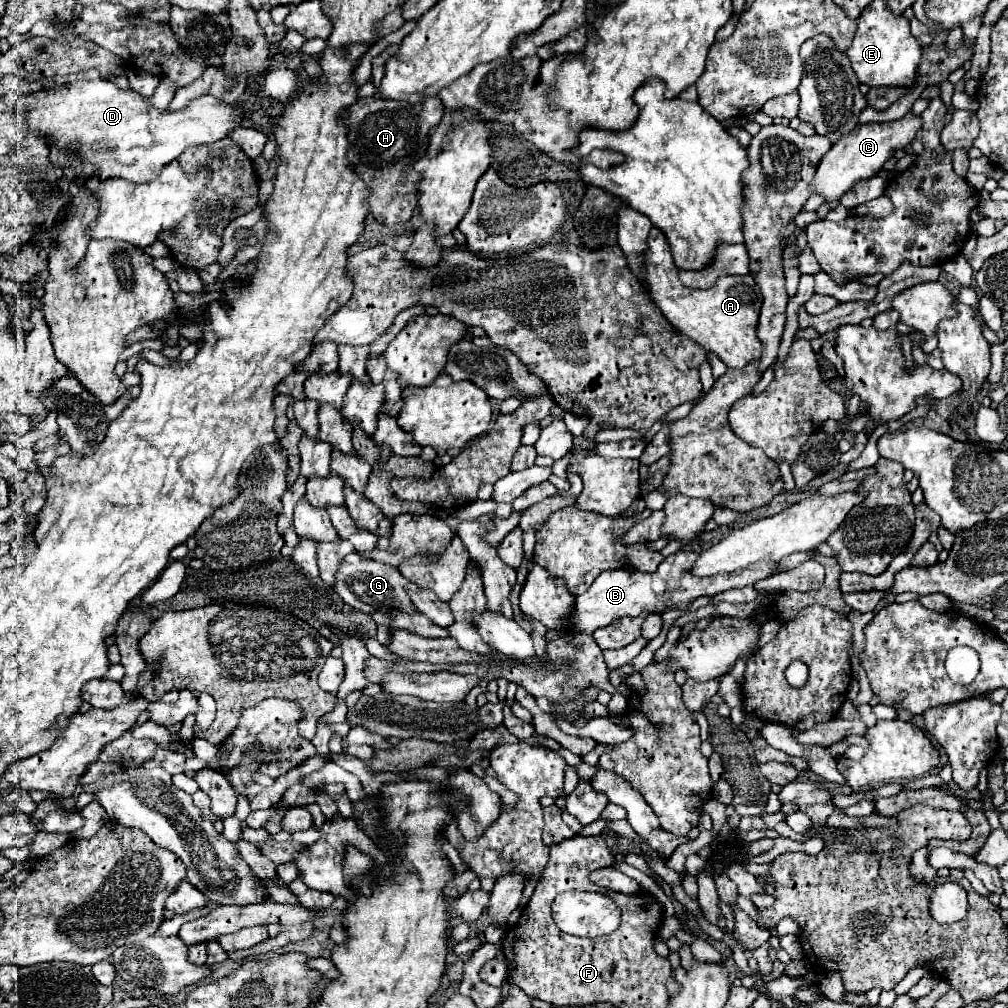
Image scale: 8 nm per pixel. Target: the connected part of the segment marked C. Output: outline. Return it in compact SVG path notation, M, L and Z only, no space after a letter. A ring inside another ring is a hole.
M907 113L905 117L901 117L897 121L857 125L851 133L843 135L831 147L831 151L823 157L821 165L817 167L815 179L813 179L813 191L823 193L827 203L837 201L855 181L873 177L883 167L883 163L893 157L893 153L897 149L903 149L905 145L909 145L915 139L919 129L921 129L921 117L913 115L913 113Z

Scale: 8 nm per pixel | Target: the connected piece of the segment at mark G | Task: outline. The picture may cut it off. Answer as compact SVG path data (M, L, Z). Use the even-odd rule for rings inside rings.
M351 553L347 557L343 557L343 561L339 563L339 569L335 573L335 585L333 585L335 593L349 603L355 609L361 609L365 613L389 613L393 609L401 609L401 611L415 611L411 599L409 599L409 591L417 591L419 587L411 581L407 581L397 567L393 565L385 565L385 563L377 563L373 559L361 557L357 553Z

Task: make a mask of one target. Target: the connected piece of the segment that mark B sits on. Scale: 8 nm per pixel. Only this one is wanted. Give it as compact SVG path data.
M677 551L669 557L665 557L655 573L639 573L637 571L637 573L631 575L625 569L603 571L593 581L593 585L583 595L577 597L573 617L571 617L571 625L579 633L591 635L595 629L607 627L613 619L637 617L643 611L661 613L661 611L671 609L671 607L681 609L681 607L685 607L687 603L691 603L693 599L697 599L701 595L713 597L713 595L723 593L727 589L747 587L747 585L753 585L761 579L767 579L769 575L779 571L779 563L763 561L763 563L749 565L747 569L739 569L737 573L723 573L723 575L715 575L715 577L695 577L695 575L691 575L691 567L693 567L697 557L699 557L699 553L695 553L695 551Z

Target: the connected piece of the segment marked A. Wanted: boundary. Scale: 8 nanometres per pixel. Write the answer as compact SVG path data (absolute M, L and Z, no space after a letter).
M653 227L649 233L649 251L645 253L645 281L649 285L651 299L667 317L667 321L683 335L691 337L705 351L715 353L727 367L741 369L761 357L761 341L757 337L757 323L761 311L761 293L751 275L745 277L721 277L707 291L693 291L685 287L673 263L669 243L665 235Z

